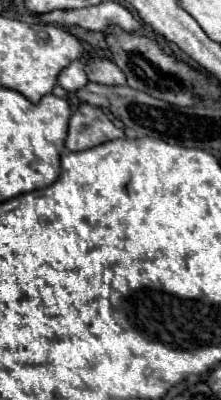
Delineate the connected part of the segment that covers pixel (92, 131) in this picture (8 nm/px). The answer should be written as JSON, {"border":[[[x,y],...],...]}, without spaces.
{"border":[[[80,105],[78,111],[70,117],[70,129],[64,145],[68,151],[84,151],[100,143],[124,137],[124,131],[118,129],[100,107]]]}

